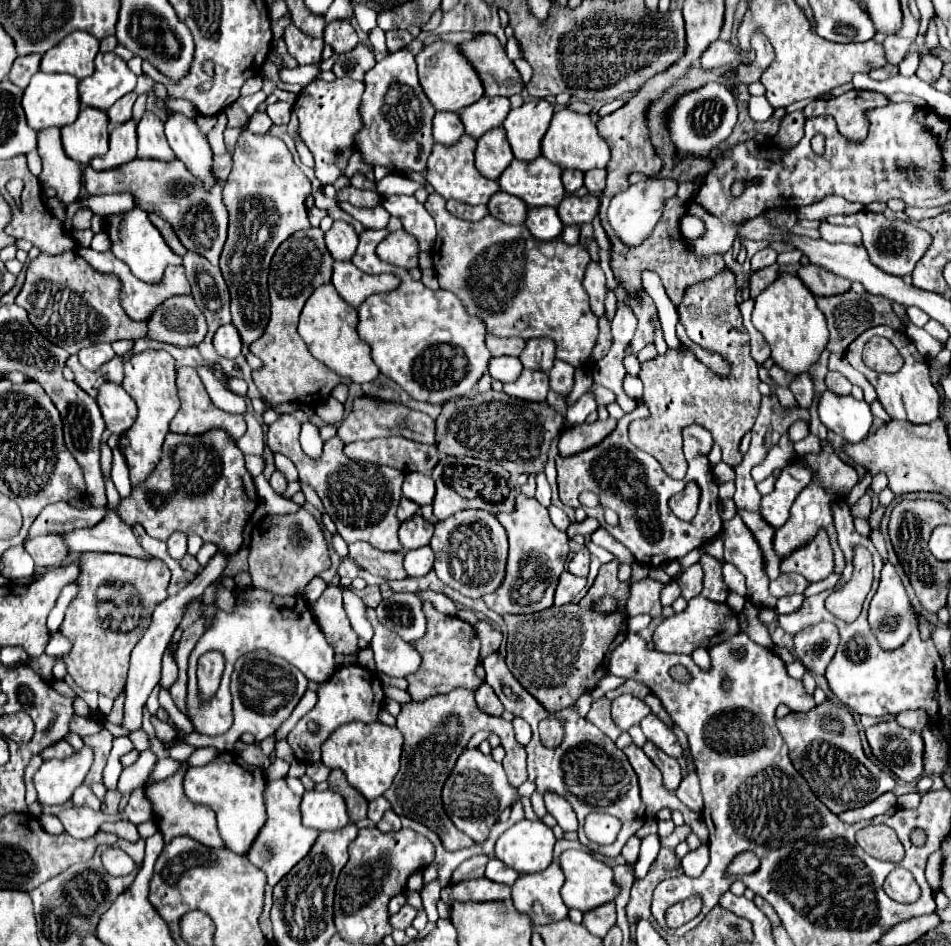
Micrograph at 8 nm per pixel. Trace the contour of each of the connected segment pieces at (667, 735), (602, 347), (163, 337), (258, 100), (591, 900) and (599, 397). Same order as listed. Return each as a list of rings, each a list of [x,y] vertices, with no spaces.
[[[648,714],[642,722],[642,732],[646,734],[646,738],[650,742],[654,742],[660,750],[664,750],[668,756],[674,756],[674,758],[680,758],[682,756],[682,748],[678,744],[678,738],[672,734],[672,730],[660,722],[658,716],[654,714]]]
[[[604,314],[604,316],[600,318],[600,336],[598,336],[598,342],[596,342],[596,346],[594,346],[594,352],[592,352],[592,358],[594,358],[594,362],[598,362],[600,358],[604,358],[604,354],[610,350],[610,346],[612,346],[610,320],[608,320],[608,316]]]
[[[176,294],[154,310],[147,336],[182,348],[196,346],[206,336],[206,320],[190,294]]]
[[[261,90],[248,96],[240,96],[236,103],[238,103],[249,116],[252,116],[257,110],[257,107],[265,102],[267,95]]]
[[[566,850],[566,852],[562,852],[560,866],[562,866],[562,872],[566,876],[566,882],[560,890],[560,894],[562,894],[562,900],[568,908],[578,908],[582,912],[588,912],[588,910],[602,906],[604,902],[612,902],[620,894],[620,886],[614,884],[612,868],[606,866],[604,862],[596,860],[586,850]]]
[[[590,386],[590,390],[588,390],[590,394],[594,394],[594,398],[596,398],[596,404],[598,406],[606,406],[606,404],[610,404],[610,402],[614,402],[614,394],[612,394],[612,390],[606,390],[604,386]]]

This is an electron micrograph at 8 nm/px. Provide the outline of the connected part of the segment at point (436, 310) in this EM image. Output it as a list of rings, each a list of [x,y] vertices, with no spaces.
[[[386,228],[384,230],[364,230],[360,234],[360,244],[356,248],[356,254],[352,256],[352,264],[368,274],[390,272],[400,278],[400,286],[390,292],[372,294],[370,298],[366,298],[362,302],[362,306],[358,308],[358,316],[360,316],[358,336],[370,346],[370,356],[372,356],[374,364],[380,368],[380,372],[384,376],[388,376],[390,380],[394,380],[414,400],[430,402],[430,404],[444,404],[450,398],[466,396],[474,388],[474,384],[484,376],[486,366],[492,358],[484,344],[484,336],[486,336],[484,322],[480,318],[468,316],[462,302],[452,292],[446,292],[446,290],[434,292],[434,290],[426,288],[420,280],[412,280],[408,270],[382,262],[374,250],[386,238],[386,234],[388,234]]]

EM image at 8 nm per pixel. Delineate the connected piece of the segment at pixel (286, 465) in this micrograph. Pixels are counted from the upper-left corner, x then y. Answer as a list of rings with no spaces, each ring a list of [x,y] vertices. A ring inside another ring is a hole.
[[[274,454],[274,460],[276,460],[276,468],[286,476],[288,482],[294,482],[298,478],[298,472],[296,468],[292,466],[292,462],[284,456],[284,454]]]

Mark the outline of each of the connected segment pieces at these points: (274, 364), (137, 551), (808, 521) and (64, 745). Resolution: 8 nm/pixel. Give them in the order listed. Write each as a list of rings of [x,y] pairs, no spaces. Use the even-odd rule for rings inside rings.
[[[308,228],[294,232],[286,242],[282,242],[272,258],[270,274],[268,274],[268,286],[270,286],[270,302],[272,302],[272,316],[270,322],[262,334],[252,346],[250,352],[256,354],[262,360],[262,370],[254,372],[254,384],[260,390],[260,394],[272,404],[284,404],[284,402],[296,402],[296,404],[308,404],[318,406],[324,404],[330,398],[330,392],[344,382],[336,372],[326,368],[322,362],[318,362],[304,340],[298,336],[298,316],[308,300],[308,296],[322,284],[328,284],[332,278],[332,266],[334,260],[324,244],[324,232],[320,228]]]
[[[106,514],[98,526],[86,528],[86,530],[72,530],[70,534],[62,536],[66,546],[70,546],[70,552],[118,552],[118,554],[130,554],[138,558],[148,558],[148,554],[140,548],[132,528],[114,514]]]
[[[822,440],[820,442],[820,452],[816,454],[804,454],[804,456],[798,456],[796,458],[800,464],[808,466],[812,472],[814,472],[814,482],[810,482],[810,486],[806,486],[798,498],[794,500],[792,504],[792,510],[790,510],[790,518],[788,522],[776,530],[776,536],[774,536],[774,548],[778,552],[780,558],[788,556],[792,550],[800,548],[802,544],[806,544],[818,530],[820,526],[826,528],[828,536],[830,536],[830,544],[832,544],[832,550],[834,550],[834,562],[836,562],[836,574],[842,574],[844,566],[846,566],[846,560],[844,560],[844,554],[836,542],[836,530],[834,530],[834,518],[832,518],[832,504],[846,498],[850,494],[850,490],[856,486],[858,482],[858,474],[856,470],[846,464],[844,460],[840,460],[840,456],[834,452],[832,444],[828,440]]]
[[[60,740],[60,742],[52,744],[52,746],[48,746],[40,756],[44,760],[50,760],[50,758],[70,758],[72,754],[74,754],[74,748],[66,740]]]

